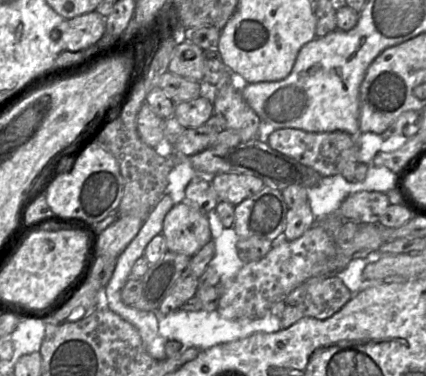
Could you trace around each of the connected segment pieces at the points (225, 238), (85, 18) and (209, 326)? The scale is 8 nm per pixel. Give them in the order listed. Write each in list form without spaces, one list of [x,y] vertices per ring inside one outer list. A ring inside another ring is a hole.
[[[233,227],[224,228],[221,234],[212,239],[215,245],[215,255],[209,266],[220,276],[220,283],[234,278],[243,263],[237,252],[236,244],[239,240]]]
[[[93,11],[70,20],[65,20],[51,32],[58,41],[63,36],[63,49],[77,52],[96,44],[106,33],[106,18]]]
[[[181,309],[164,315],[157,310],[153,311],[158,320],[159,334],[167,341],[178,341],[185,348],[195,347],[200,350],[211,348],[215,345],[237,341],[249,337],[255,333],[273,333],[282,329],[281,319],[266,315],[262,319],[234,319],[222,318],[217,311],[207,312],[200,310],[197,312],[182,311]]]

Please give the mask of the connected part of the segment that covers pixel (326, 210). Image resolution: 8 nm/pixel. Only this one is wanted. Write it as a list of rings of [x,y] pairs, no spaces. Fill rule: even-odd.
[[[341,174],[323,177],[321,182],[307,189],[308,203],[316,219],[338,212],[342,201],[351,194],[351,183]]]

